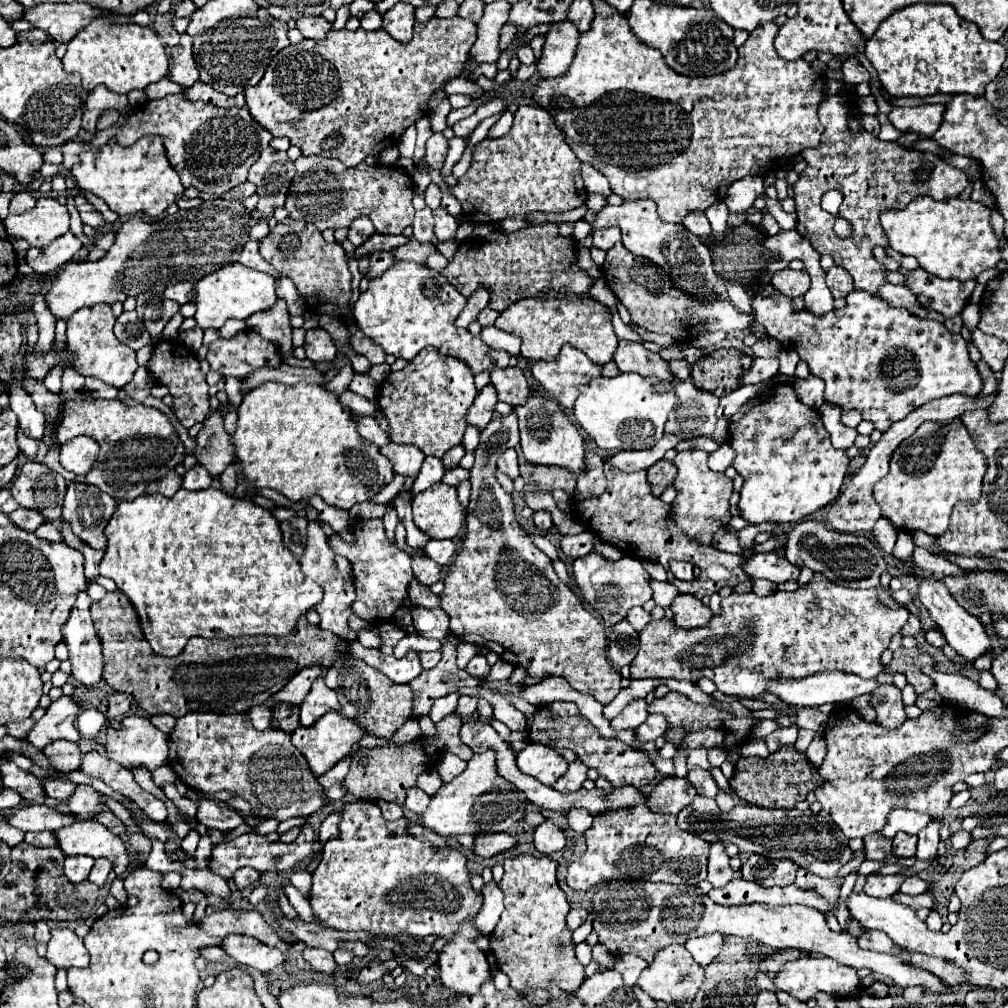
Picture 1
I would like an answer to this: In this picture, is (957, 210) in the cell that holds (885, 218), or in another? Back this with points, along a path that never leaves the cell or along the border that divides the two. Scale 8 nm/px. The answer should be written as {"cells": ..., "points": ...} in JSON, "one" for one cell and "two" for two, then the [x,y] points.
{"cells":"one","points":[[949,220]]}

